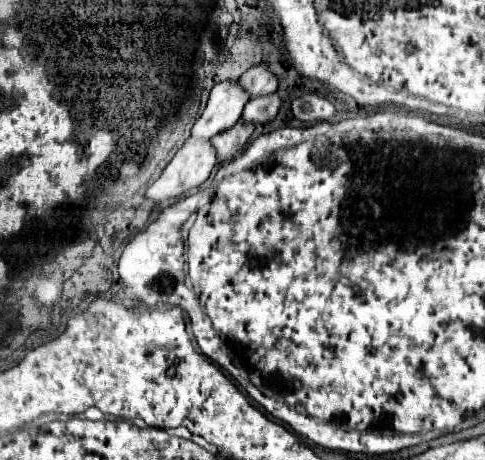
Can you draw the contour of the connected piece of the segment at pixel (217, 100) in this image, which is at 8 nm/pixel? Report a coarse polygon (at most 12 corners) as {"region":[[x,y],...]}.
{"region":[[238,80],[210,90],[192,136],[212,138],[236,124],[248,102]]}

